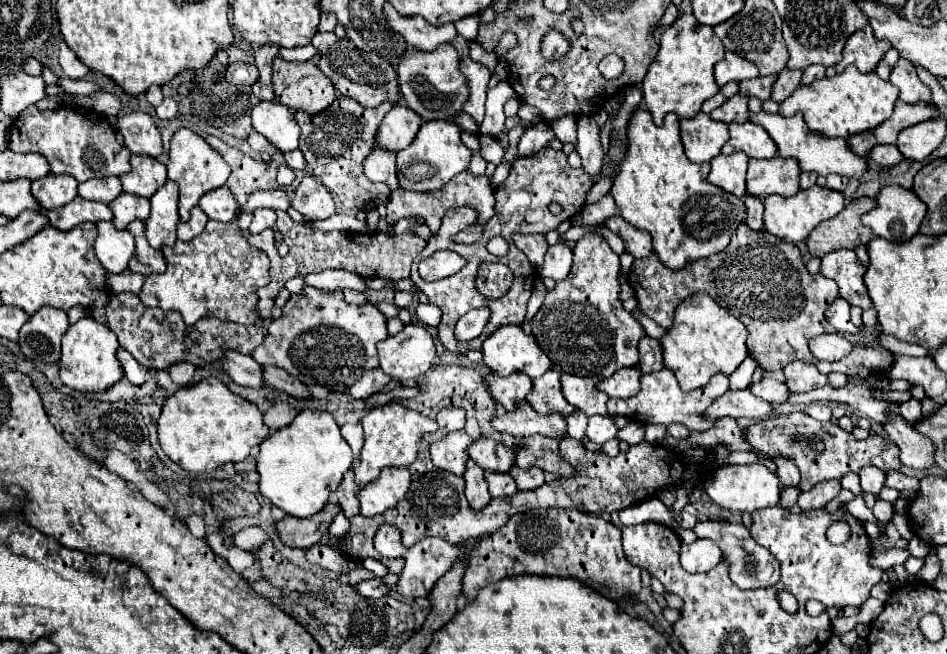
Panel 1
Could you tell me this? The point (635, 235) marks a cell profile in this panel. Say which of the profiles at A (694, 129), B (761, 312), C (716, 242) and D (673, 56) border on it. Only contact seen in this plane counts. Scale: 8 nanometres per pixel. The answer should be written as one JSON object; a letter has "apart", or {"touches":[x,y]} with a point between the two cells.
{"A":"apart","B":{"touches":[644,257]},"C":{"touches":[639,229]},"D":"apart"}

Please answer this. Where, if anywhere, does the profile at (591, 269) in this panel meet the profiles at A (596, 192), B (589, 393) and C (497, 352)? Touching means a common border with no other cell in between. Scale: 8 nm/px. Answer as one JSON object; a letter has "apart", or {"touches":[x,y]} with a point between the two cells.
{"A":"apart","B":{"touches":[578,374]},"C":{"touches":[542,348]}}

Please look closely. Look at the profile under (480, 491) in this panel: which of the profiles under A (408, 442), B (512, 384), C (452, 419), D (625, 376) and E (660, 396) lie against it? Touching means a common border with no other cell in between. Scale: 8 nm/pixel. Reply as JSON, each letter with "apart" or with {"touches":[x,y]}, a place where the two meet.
{"A":"apart","B":"apart","C":"apart","D":"apart","E":"apart"}

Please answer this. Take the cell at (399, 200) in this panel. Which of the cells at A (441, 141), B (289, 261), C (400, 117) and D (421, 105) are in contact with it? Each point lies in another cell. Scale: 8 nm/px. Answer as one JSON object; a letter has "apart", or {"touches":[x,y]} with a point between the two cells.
{"A":{"touches":[432,190]},"B":{"touches":[405,217]},"C":"apart","D":"apart"}

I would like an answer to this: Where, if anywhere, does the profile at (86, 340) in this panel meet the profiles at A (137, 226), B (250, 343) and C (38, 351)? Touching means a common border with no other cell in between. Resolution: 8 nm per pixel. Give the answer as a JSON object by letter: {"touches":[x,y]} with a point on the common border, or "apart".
{"A":"apart","B":{"touches":[114,334]},"C":{"touches":[61,344]}}

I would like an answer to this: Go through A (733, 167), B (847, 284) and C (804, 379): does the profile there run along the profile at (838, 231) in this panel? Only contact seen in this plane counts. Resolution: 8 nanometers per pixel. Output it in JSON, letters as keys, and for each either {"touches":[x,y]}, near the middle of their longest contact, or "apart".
{"A":"apart","B":{"touches":[837,250]},"C":"apart"}

